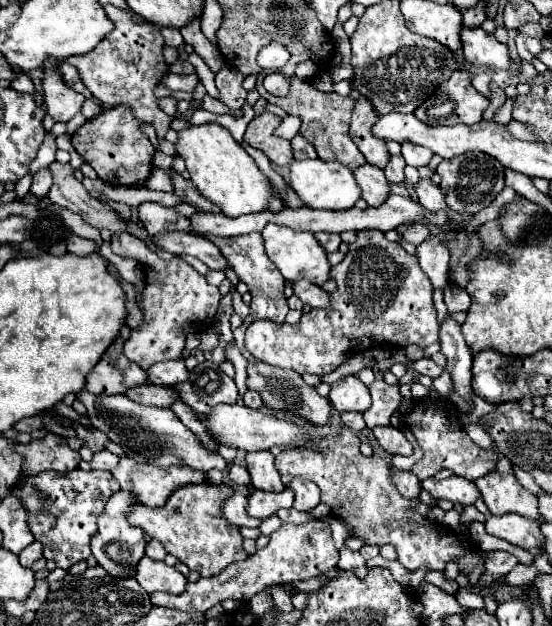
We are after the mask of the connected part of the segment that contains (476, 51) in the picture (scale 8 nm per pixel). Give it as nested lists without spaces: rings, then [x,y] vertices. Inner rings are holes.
[[[461,27],[461,41],[463,41],[463,55],[469,65],[475,69],[509,69],[511,55],[509,47],[499,43],[493,35],[487,35],[481,27],[467,29]]]

